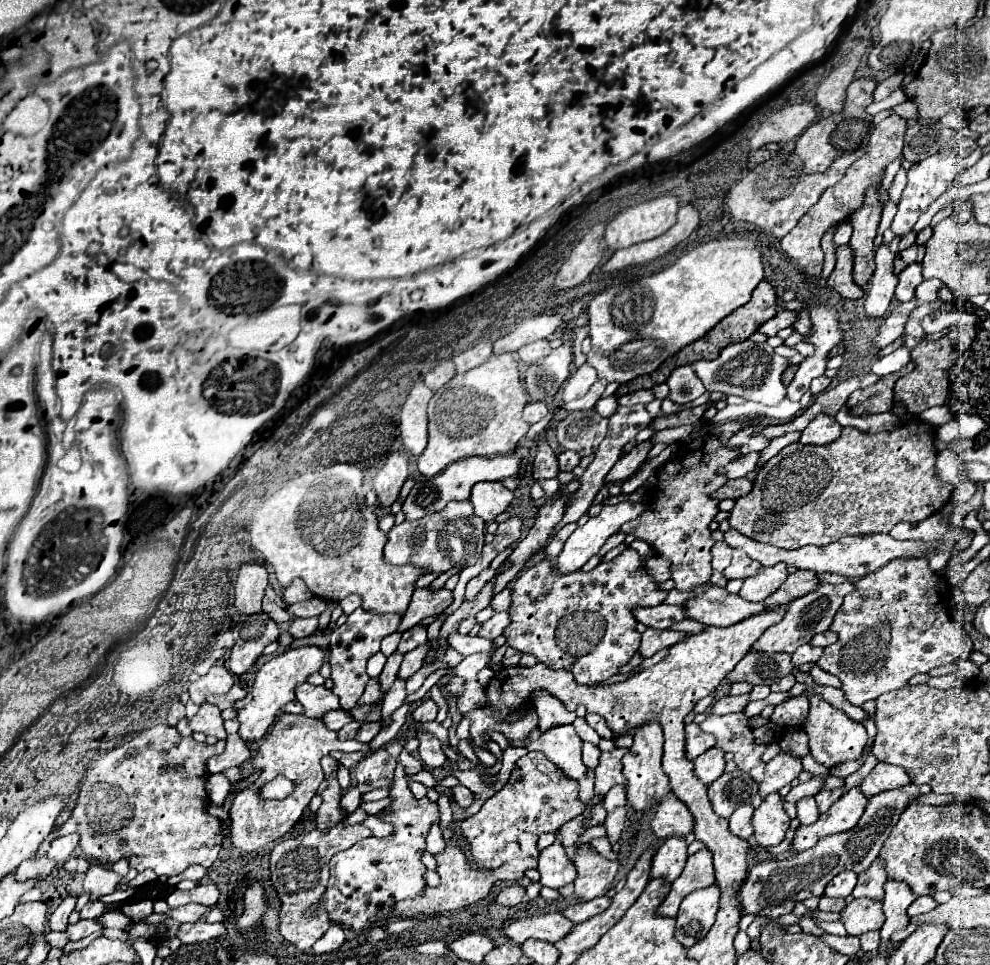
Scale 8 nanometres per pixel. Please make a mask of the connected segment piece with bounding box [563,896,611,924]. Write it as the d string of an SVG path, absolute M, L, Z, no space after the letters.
M599 896L599 898L591 900L591 902L573 904L573 906L565 908L563 914L565 914L569 920L573 920L575 924L579 924L579 922L585 922L585 920L597 916L599 912L603 912L609 904L611 904L611 898L609 898L609 896Z

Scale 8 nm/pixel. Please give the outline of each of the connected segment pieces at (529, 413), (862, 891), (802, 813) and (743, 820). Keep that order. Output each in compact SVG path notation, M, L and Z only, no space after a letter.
M529 402L529 404L525 406L525 410L523 410L523 418L525 418L525 422L529 422L529 424L539 422L539 420L545 418L547 414L549 414L549 410L547 410L547 404L545 404L545 402Z
M875 860L863 874L859 874L857 886L853 890L853 898L869 898L869 900L883 900L883 886L887 882L887 874L883 862Z
M813 796L797 802L797 818L799 818L801 824L813 824L819 818L819 810L817 810Z
M751 804L739 806L739 810L733 812L733 816L729 818L729 830L739 838L745 838L745 840L751 838L751 834L753 834L751 816L753 816L753 806Z

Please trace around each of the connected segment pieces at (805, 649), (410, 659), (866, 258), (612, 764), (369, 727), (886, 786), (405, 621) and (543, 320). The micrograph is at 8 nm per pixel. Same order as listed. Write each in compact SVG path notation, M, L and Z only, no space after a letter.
M803 644L791 654L791 658L793 658L795 666L801 666L801 664L807 664L807 662L817 662L821 652L823 652L823 648L817 648L817 646L811 646L811 644Z
M423 644L423 646L417 646L415 650L411 650L411 652L407 652L405 656L403 656L403 664L401 664L401 668L399 668L399 674L397 674L397 678L401 678L401 680L407 680L409 676L413 676L421 666L423 666L423 658L425 658L425 652L427 652L427 644Z
M871 188L867 192L863 208L859 208L851 216L851 226L853 226L853 236L849 240L851 252L853 252L853 282L859 286L865 286L875 270L873 262L873 240L875 240L875 230L881 220L881 204L877 200L877 188Z
M615 748L613 752L603 752L599 766L595 768L595 792L599 796L607 794L613 786L625 786L623 774L621 774L621 758L627 754L625 748Z
M379 720L379 722L367 722L367 724L363 724L361 726L361 730L357 732L357 740L359 742L369 742L369 740L373 740L375 736L377 736L377 732L381 730L381 726L383 726L383 722Z
M879 762L871 774L859 784L861 792L865 792L865 796L875 796L879 792L885 790L895 790L895 788L903 788L907 786L911 780L907 776L907 772L901 766L889 766Z
M429 588L415 590L411 596L411 604L401 618L397 632L405 632L429 616L441 614L451 602L453 602L453 594L445 588L441 588L439 592L431 592Z
M545 312L545 314L533 316L527 322L523 322L515 332L499 338L493 344L493 354L495 356L501 356L505 352L513 354L513 352L517 352L521 346L525 346L529 342L551 338L553 332L561 326L561 322L563 320L559 318L559 314L553 314L553 312Z

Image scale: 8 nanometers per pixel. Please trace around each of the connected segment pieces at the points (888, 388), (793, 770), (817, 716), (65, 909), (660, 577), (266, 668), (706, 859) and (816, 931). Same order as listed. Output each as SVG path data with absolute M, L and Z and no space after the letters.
M907 368L901 372L887 374L887 376L879 378L875 384L851 394L847 400L849 414L863 416L863 414L889 412L893 408L893 386L905 372L907 372Z
M787 752L777 754L765 766L765 780L759 784L761 798L765 798L767 794L773 794L773 792L779 792L783 786L791 784L791 780L795 780L801 770L803 770L803 766L801 766L799 758L793 758Z
M821 694L809 696L809 714L807 714L807 720L803 722L803 730L809 736L811 756L825 768L833 768L847 760L857 760L863 752L865 742L867 742L865 726L859 722L853 722L847 714L833 708L829 702L823 700Z
M75 896L65 898L65 900L57 906L57 910L49 916L49 926L51 926L53 932L63 932L63 930L67 928L67 918L69 918L69 914L73 912L75 902L77 902Z
M653 556L653 560L649 560L645 564L645 568L647 568L647 572L653 576L653 580L657 584L661 584L671 578L669 564L665 560L657 558L657 556Z
M301 646L301 648L291 648L279 656L275 656L273 660L265 662L261 666L261 670L257 672L255 676L255 682L253 682L253 700L241 708L237 712L237 720L241 722L239 726L239 736L245 740L245 742L257 742L265 736L267 728L273 724L275 716L281 712L281 708L285 704L289 704L291 700L295 700L295 688L307 680L309 674L317 672L325 662L325 652L317 646Z
M703 848L697 854L691 854L687 858L687 864L685 864L681 876L675 882L671 882L671 890L669 890L667 898L663 900L663 904L657 908L657 914L675 918L679 904L687 894L691 894L693 890L699 890L699 888L707 888L711 884L715 884L713 856L707 848Z
M803 914L803 916L799 918L799 926L801 926L801 930L803 930L805 934L813 934L813 936L821 936L821 934L823 934L823 930L813 922L813 918L811 918L809 914Z

